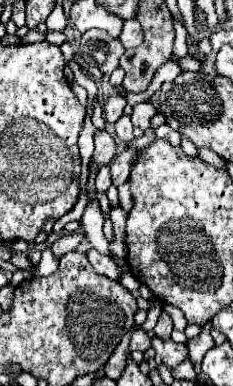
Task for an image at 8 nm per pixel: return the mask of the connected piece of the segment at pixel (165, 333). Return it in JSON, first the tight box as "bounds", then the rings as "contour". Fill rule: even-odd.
{"bounds":[155,311,173,339],"contour":[[[163,311],[161,313],[161,317],[159,317],[159,321],[157,321],[157,325],[155,325],[155,335],[159,337],[159,339],[171,339],[171,331],[173,331],[173,323],[171,323],[171,317]]]}

